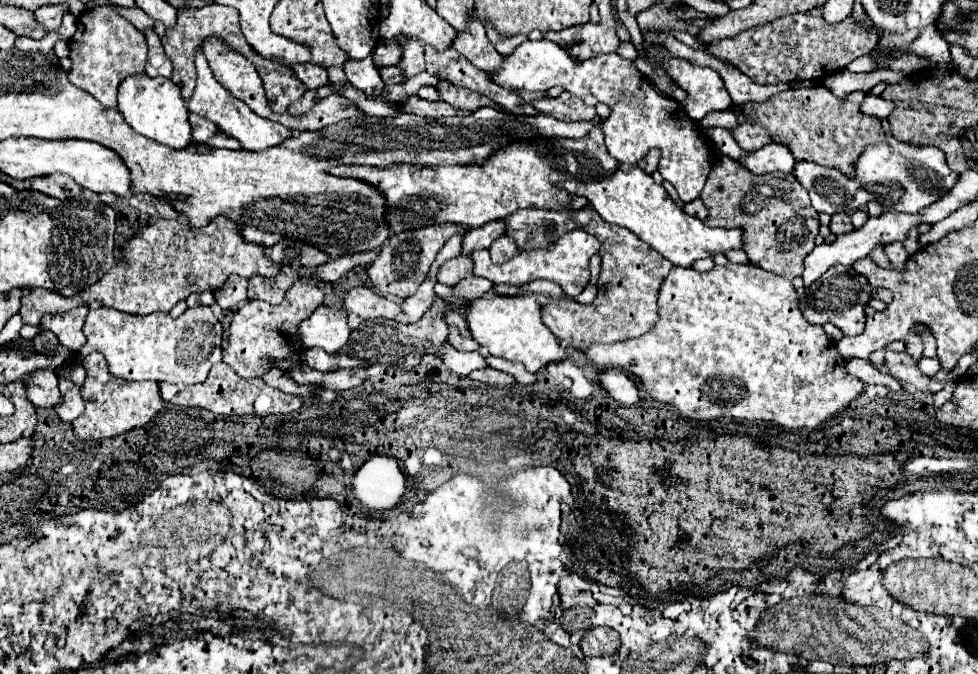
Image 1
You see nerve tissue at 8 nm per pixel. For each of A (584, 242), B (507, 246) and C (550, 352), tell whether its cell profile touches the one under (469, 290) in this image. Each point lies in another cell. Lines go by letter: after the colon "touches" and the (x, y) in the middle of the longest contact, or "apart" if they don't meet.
A: touches (485, 278)
B: apart
C: touches (469, 299)

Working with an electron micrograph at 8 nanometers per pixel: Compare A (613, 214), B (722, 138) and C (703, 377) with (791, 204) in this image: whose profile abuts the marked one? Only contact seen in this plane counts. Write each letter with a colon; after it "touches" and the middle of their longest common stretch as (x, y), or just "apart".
A: touches (728, 228)
B: touches (729, 157)
C: touches (771, 272)

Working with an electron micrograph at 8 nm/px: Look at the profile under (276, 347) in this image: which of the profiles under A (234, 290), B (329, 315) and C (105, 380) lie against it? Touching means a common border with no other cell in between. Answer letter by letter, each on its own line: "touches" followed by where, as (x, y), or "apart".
A: touches (241, 305)
B: touches (312, 312)
C: apart

